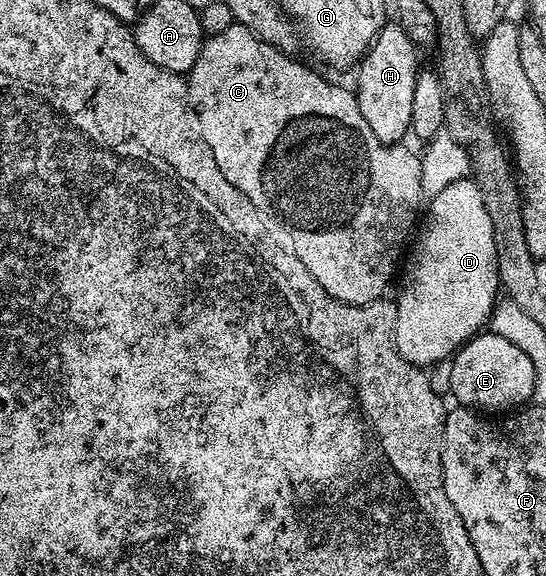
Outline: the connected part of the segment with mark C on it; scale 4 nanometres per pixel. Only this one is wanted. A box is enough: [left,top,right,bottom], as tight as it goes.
[185,23,424,305]

